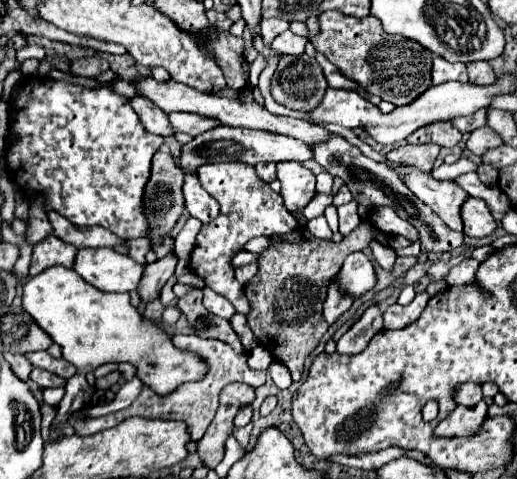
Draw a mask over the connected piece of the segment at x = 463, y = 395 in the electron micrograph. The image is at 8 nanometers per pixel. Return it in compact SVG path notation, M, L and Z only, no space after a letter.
M460 383L454 389L454 401L458 405L476 405L482 399L482 389L478 383Z

